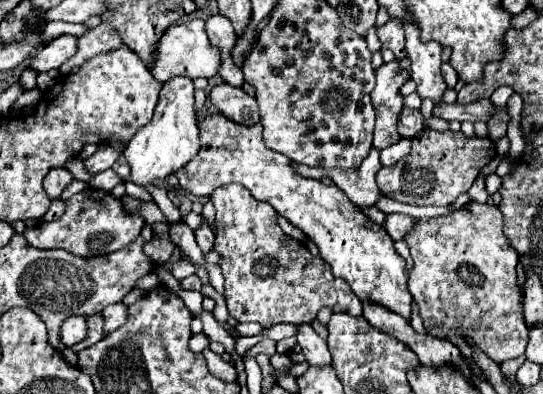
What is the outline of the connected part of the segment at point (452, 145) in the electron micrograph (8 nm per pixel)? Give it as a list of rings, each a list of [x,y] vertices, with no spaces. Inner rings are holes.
[[[421,130],[411,140],[411,152],[393,166],[381,166],[377,172],[379,190],[397,202],[415,206],[447,206],[461,192],[467,192],[479,170],[495,158],[495,142],[491,138],[467,138],[463,132]]]

